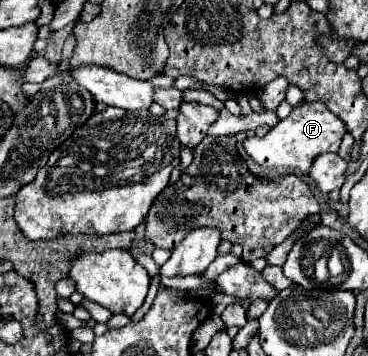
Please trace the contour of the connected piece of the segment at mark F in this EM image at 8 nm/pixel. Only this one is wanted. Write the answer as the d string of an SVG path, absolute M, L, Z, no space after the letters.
M323 102L315 104L299 104L293 112L281 120L275 128L271 128L263 138L253 136L245 140L247 154L263 168L281 168L293 172L297 176L307 176L313 160L323 152L337 152L347 128L339 116L327 110Z

